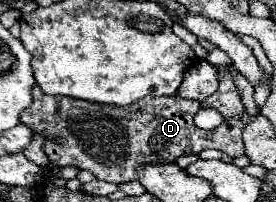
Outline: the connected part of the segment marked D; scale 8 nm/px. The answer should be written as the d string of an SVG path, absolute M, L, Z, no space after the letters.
M38 87L32 91L34 103L28 113L24 113L22 123L34 133L44 137L44 153L58 165L74 165L94 173L100 181L110 181L114 185L138 181L138 167L144 165L166 165L176 163L178 157L200 153L204 149L218 149L226 155L242 157L242 127L240 119L228 117L216 129L204 131L194 125L194 115L200 111L200 101L172 97L144 97L132 105L102 105L90 101L80 101L72 97L52 97L42 93Z

